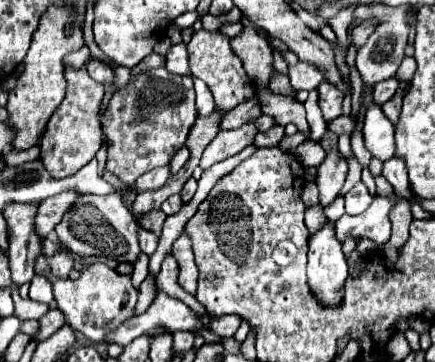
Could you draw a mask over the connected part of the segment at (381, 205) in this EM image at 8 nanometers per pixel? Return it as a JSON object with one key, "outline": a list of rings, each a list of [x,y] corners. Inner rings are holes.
{"outline":[[[376,196],[366,212],[360,216],[348,216],[344,214],[336,226],[338,226],[338,238],[344,242],[350,236],[358,238],[370,238],[376,242],[376,246],[382,246],[390,240],[390,220],[388,214],[394,208],[394,198]]]}

